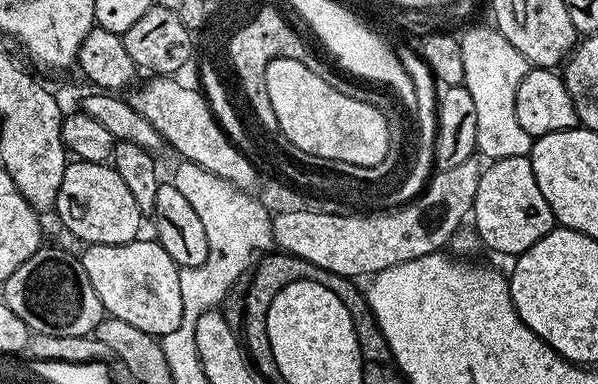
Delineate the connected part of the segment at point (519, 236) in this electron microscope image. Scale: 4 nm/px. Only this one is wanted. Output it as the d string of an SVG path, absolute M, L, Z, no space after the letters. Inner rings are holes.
M528 156L493 160L488 166L481 171L470 220L485 249L493 248L496 252L505 252L509 258L515 258L552 231L554 217L546 198L542 198L542 190L538 190Z

